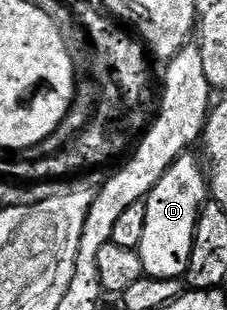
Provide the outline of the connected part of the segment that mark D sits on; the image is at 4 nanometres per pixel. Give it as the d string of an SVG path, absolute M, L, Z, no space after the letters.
M192 154L180 155L145 199L145 232L141 232L141 244L137 249L146 277L183 278L189 268L199 213L209 200L208 175Z

